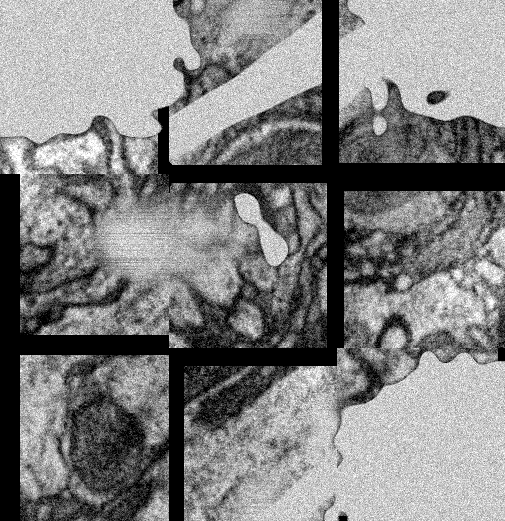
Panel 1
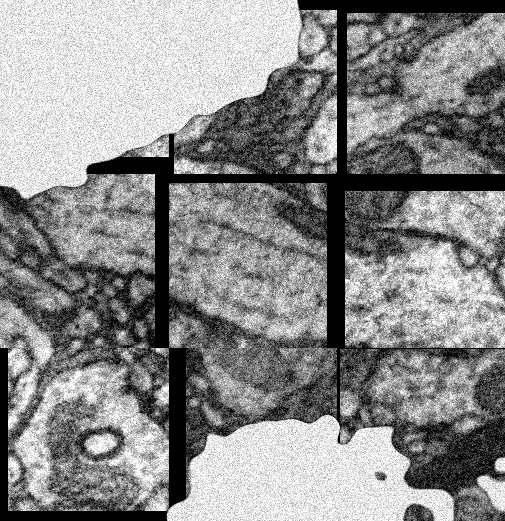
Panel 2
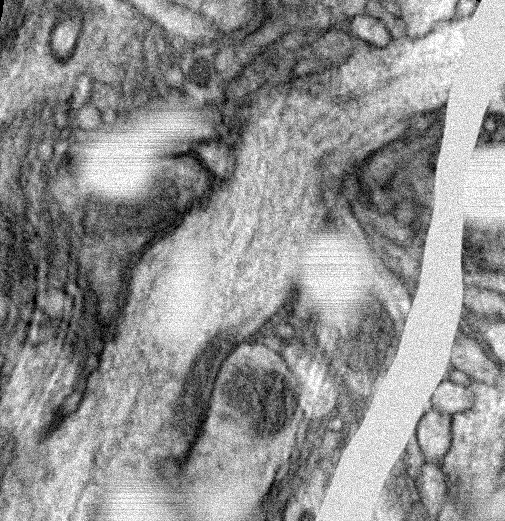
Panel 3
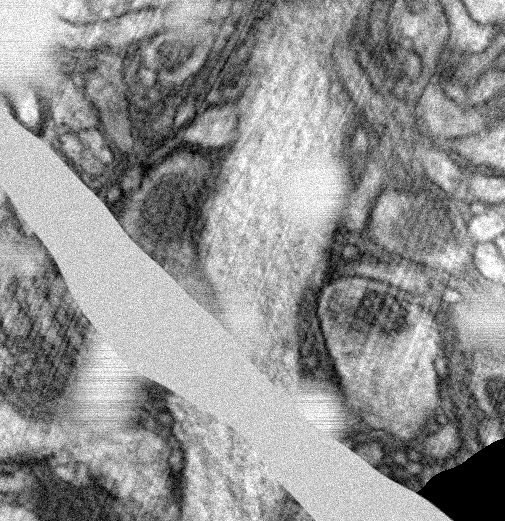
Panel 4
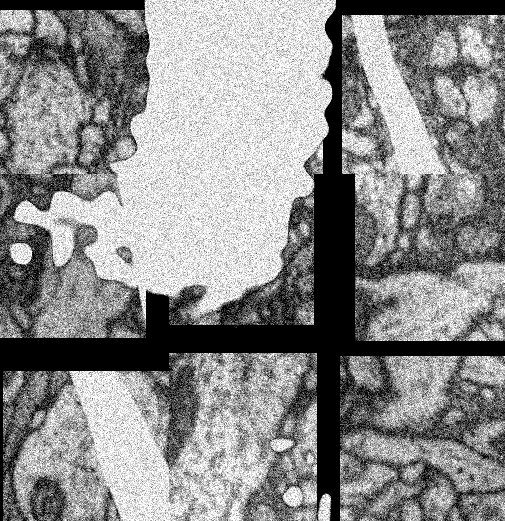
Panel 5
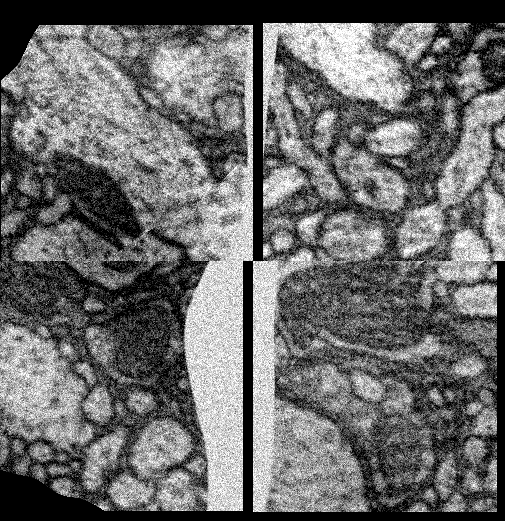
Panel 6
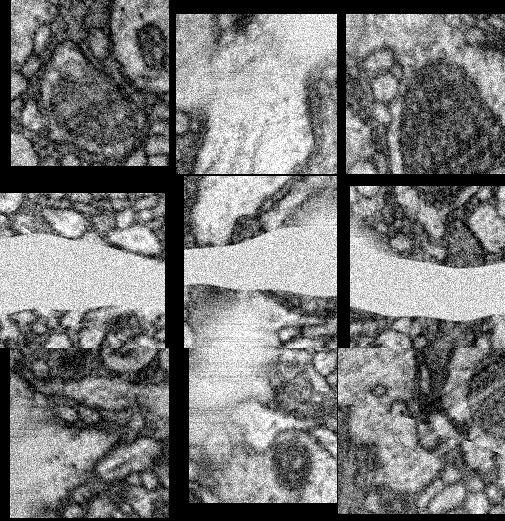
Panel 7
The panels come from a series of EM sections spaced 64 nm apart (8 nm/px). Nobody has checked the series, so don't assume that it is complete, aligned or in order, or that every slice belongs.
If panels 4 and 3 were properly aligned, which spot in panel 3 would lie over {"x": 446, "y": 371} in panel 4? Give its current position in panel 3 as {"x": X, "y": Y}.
{"x": 278, "y": 486}

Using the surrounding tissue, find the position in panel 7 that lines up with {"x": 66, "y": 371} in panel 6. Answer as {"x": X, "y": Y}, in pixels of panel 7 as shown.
{"x": 24, "y": 36}

